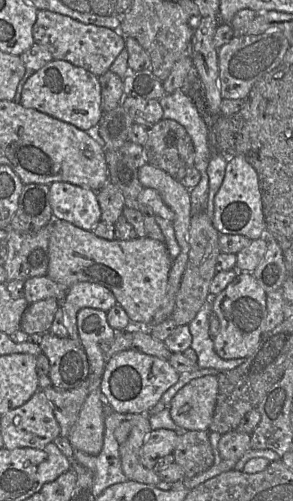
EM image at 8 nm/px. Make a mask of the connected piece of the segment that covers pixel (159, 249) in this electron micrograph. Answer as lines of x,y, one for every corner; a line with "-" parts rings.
68,221
52,222
47,275
64,289
78,282
98,283
106,287
137,327
150,326
162,307
168,292
172,261
166,244
148,236
106,240

